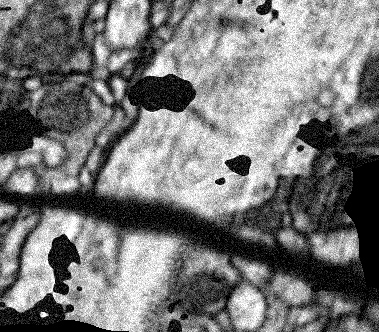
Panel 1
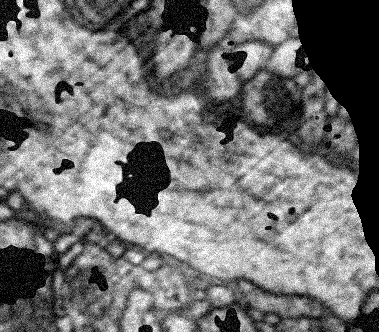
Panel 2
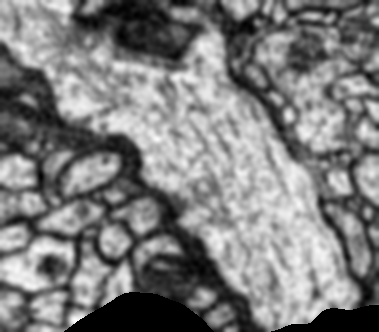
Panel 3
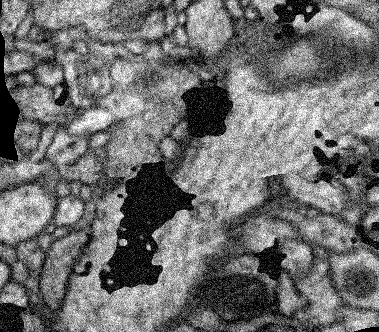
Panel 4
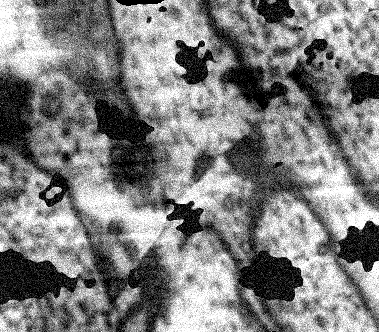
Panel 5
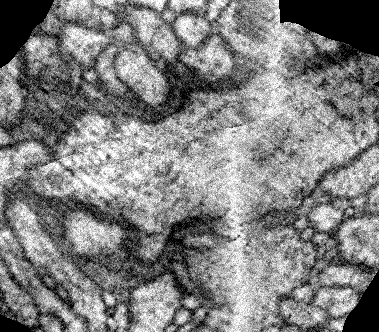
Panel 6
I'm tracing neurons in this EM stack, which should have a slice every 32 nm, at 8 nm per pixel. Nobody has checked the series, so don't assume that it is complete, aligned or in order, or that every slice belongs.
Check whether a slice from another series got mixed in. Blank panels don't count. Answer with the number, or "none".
5

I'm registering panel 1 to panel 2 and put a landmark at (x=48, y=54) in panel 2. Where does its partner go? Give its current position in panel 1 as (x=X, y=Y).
(x=293, y=112)

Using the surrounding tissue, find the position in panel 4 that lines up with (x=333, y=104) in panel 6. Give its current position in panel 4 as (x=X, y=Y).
(x=118, y=312)

